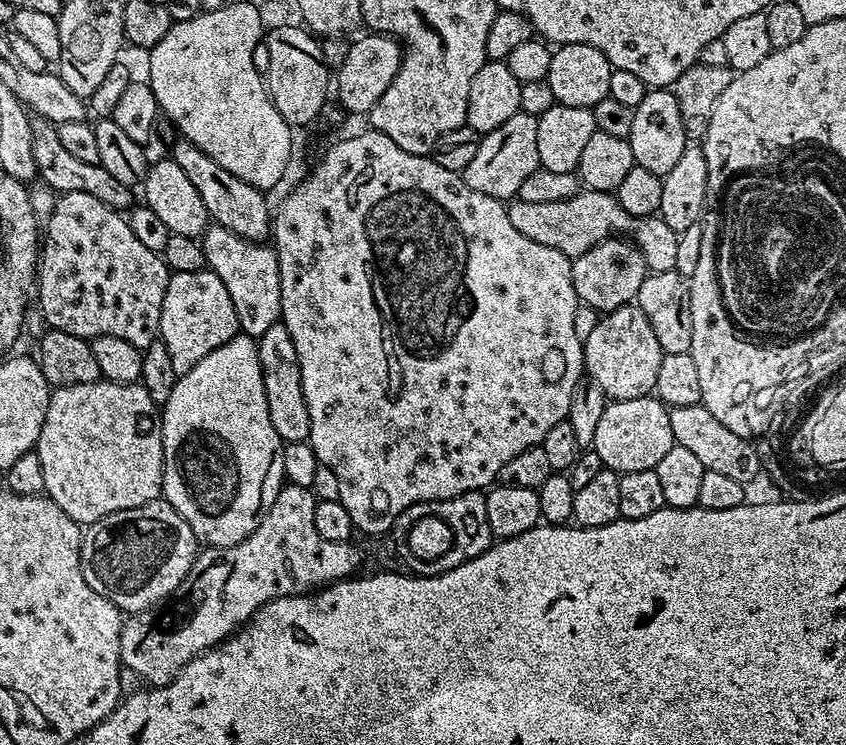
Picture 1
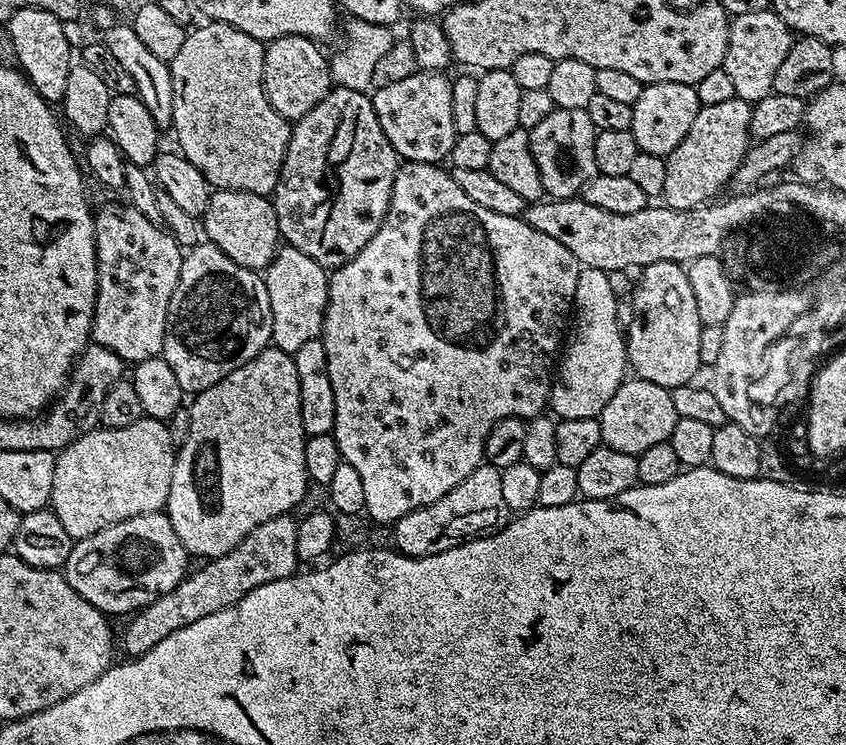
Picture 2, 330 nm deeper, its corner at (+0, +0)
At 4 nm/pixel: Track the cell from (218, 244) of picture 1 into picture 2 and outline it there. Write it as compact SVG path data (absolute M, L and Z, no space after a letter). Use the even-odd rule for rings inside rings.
M280 246L262 275L266 294L270 294L271 343L284 352L295 354L298 346L306 346L306 342L317 339L323 333L329 273L321 264L314 262L310 254L302 254L302 250L291 246Z

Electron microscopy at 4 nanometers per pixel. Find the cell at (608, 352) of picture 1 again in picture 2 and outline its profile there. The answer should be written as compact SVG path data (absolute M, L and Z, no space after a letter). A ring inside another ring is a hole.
M674 262L647 264L639 273L632 296L634 320L626 330L631 371L639 379L669 390L693 383L697 379L696 371L702 368L698 358L698 334L702 325L687 271Z

